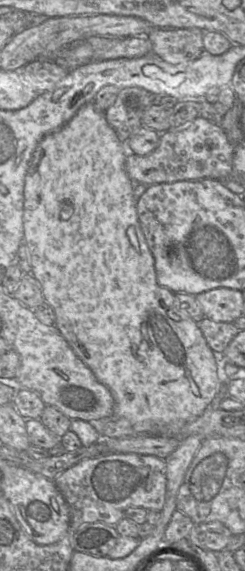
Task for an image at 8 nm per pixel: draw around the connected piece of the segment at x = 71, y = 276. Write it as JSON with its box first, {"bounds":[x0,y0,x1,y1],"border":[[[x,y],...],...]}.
{"bounds":[23,102,220,424],"border":[[[93,102],[82,105],[66,124],[40,140],[33,152],[24,182],[23,241],[30,253],[30,273],[39,282],[45,301],[55,312],[55,326],[68,341],[75,354],[111,391],[115,401],[113,417],[125,418],[133,424],[143,421],[155,423],[191,421],[204,413],[219,391],[220,355],[216,355],[208,346],[198,323],[181,307],[176,294],[157,282],[155,260],[141,230],[137,215],[137,200],[133,194],[135,183],[125,168],[127,155],[126,143],[118,139],[115,130],[106,120],[105,112],[97,110]]]}

